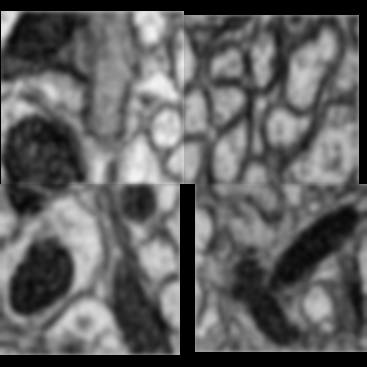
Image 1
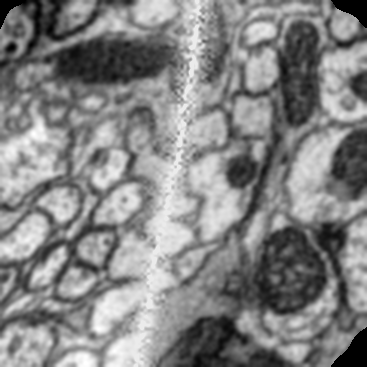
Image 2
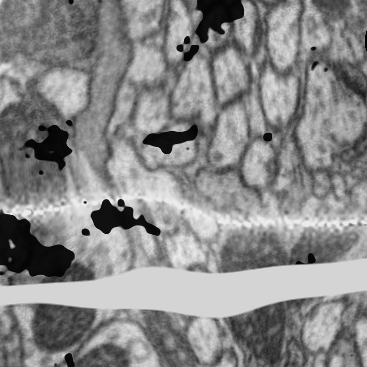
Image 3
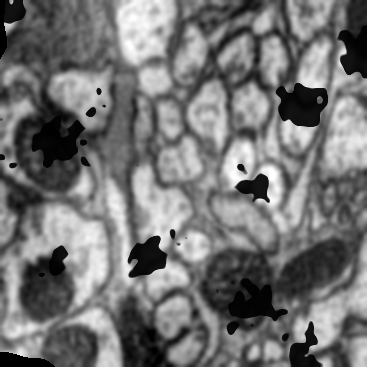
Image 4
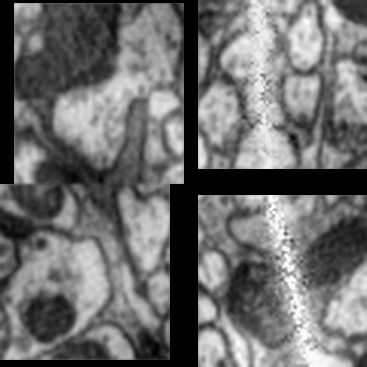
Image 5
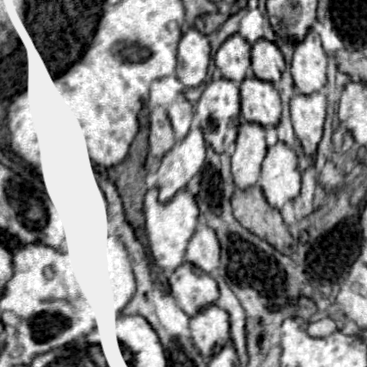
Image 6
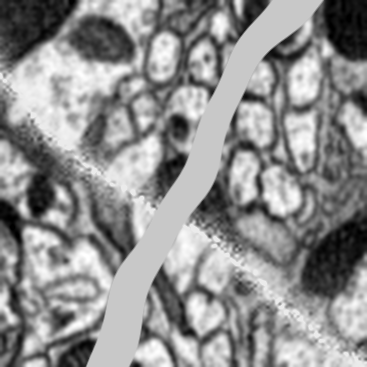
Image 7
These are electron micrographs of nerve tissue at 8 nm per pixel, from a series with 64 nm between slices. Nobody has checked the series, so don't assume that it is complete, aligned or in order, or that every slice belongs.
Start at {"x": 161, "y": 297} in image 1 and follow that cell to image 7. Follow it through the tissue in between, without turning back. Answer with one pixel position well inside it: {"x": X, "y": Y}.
{"x": 217, "y": 350}

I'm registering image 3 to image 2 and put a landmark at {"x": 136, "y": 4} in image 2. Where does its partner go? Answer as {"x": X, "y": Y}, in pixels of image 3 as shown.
{"x": 327, "y": 321}

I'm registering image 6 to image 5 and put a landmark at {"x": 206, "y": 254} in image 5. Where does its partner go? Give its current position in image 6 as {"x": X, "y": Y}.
{"x": 202, "y": 228}

